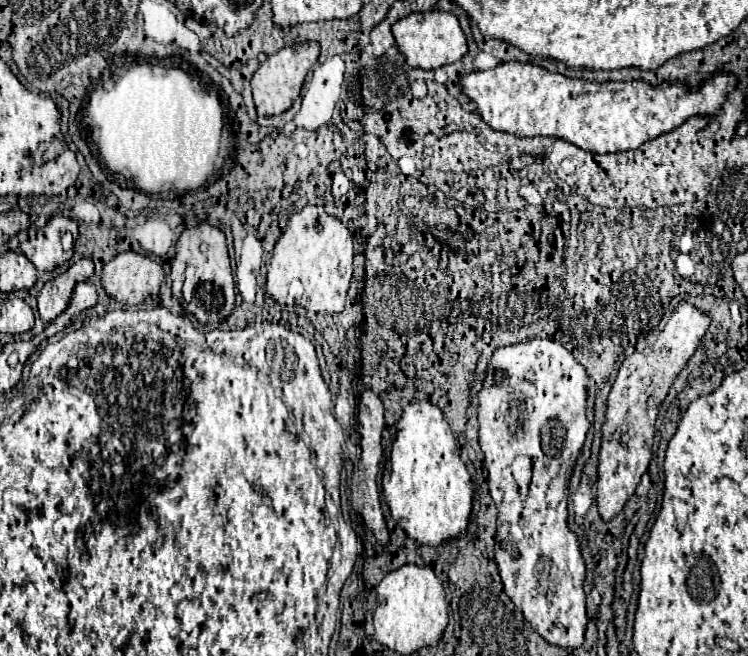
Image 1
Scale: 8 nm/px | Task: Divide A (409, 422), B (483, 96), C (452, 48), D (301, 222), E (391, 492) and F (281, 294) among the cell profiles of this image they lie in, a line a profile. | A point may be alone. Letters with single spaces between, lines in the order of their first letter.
A E
B
C
D F

